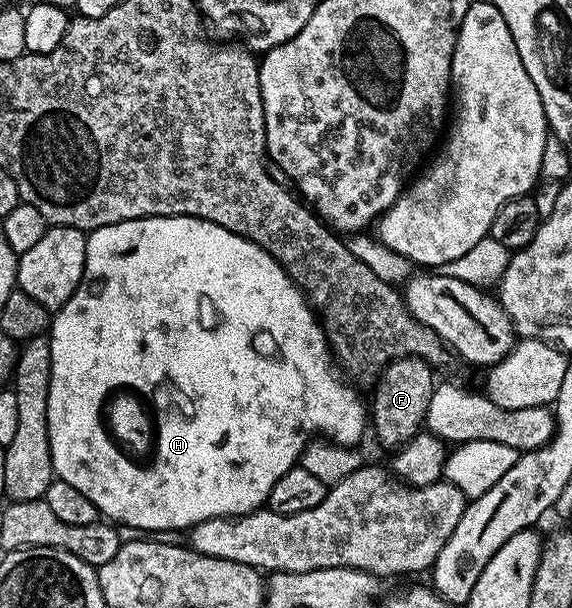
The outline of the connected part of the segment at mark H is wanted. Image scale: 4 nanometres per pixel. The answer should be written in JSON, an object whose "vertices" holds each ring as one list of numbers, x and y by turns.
{"vertices":[[153,215,150,219,128,219,115,225,100,227,88,232,86,241,86,267,83,269,82,279,74,291,74,295,67,301,60,311,56,312,51,319,51,334,49,335,51,349,51,381,50,396,47,397,47,429,49,430,50,461,53,463,53,473,56,478,67,481,67,485,79,489,97,507,98,512,106,520,125,527,138,527,141,533,161,533,157,531,181,531,199,525,208,519,227,519,239,515,246,515,252,511,262,510,269,502,269,494,275,481,283,477,292,467,298,466,300,457,305,451,305,446,311,441,311,437,318,431,318,436,328,437,332,442,346,448,352,448,352,443,357,443,367,435,367,424,371,415,367,410,367,403,357,396,358,388,350,385,344,378,339,376,338,368,335,366,333,352,329,349,329,342,325,340,325,330,322,329,318,316,309,305,304,293,291,281,291,277,259,245,223,229,206,219,196,219,190,215]]}

